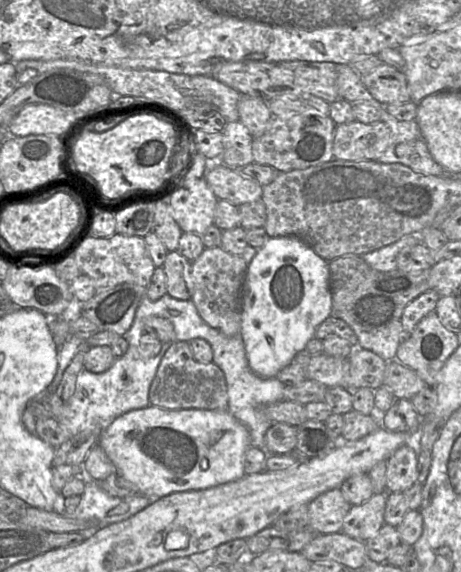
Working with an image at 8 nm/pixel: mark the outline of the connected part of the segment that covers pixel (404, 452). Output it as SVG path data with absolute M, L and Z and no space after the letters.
M418 443L404 445L386 460L386 491L404 492L418 479Z

